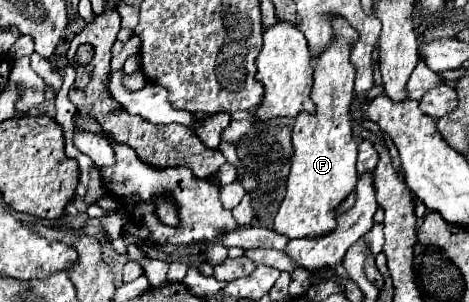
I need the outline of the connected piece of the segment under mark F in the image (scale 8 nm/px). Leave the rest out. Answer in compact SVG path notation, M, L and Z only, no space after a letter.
M335 19L335 39L323 51L321 59L315 59L315 83L311 99L317 105L317 113L301 113L295 119L291 131L293 157L291 173L287 177L287 195L275 217L275 231L287 235L287 239L315 239L331 233L337 227L337 207L355 189L357 147L363 139L357 139L351 131L351 101L355 67L349 63L351 45L357 39L357 31L345 21Z

